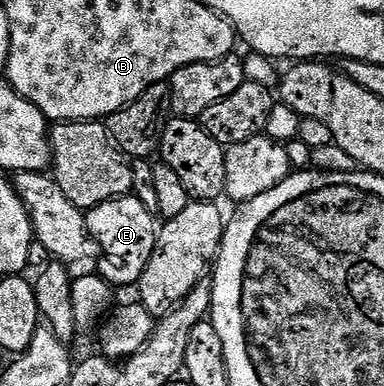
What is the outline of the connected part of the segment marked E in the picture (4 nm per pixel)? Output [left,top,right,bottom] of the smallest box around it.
[85,197,159,289]

